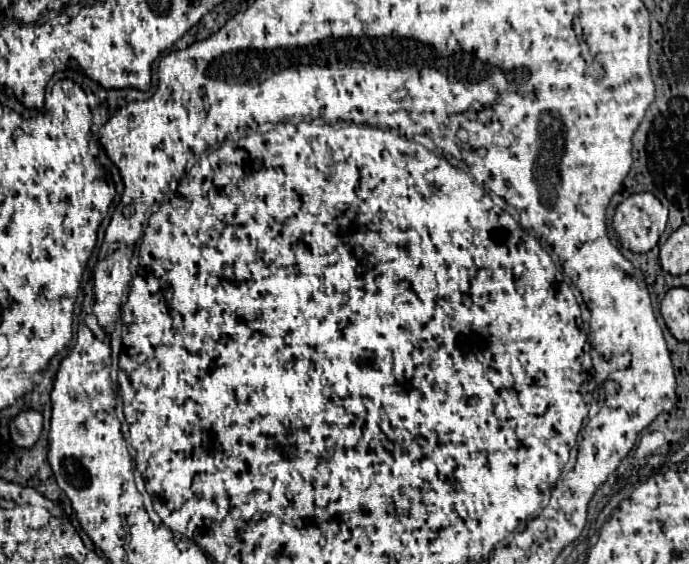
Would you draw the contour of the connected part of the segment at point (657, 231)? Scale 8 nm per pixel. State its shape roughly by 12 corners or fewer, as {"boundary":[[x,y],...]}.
{"boundary":[[652,193],[616,207],[622,247],[646,253],[658,245],[668,209]]}

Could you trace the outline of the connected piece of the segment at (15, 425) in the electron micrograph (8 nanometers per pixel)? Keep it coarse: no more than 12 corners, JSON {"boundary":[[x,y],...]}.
{"boundary":[[20,411],[10,423],[12,441],[32,447],[42,433],[42,415]]}

